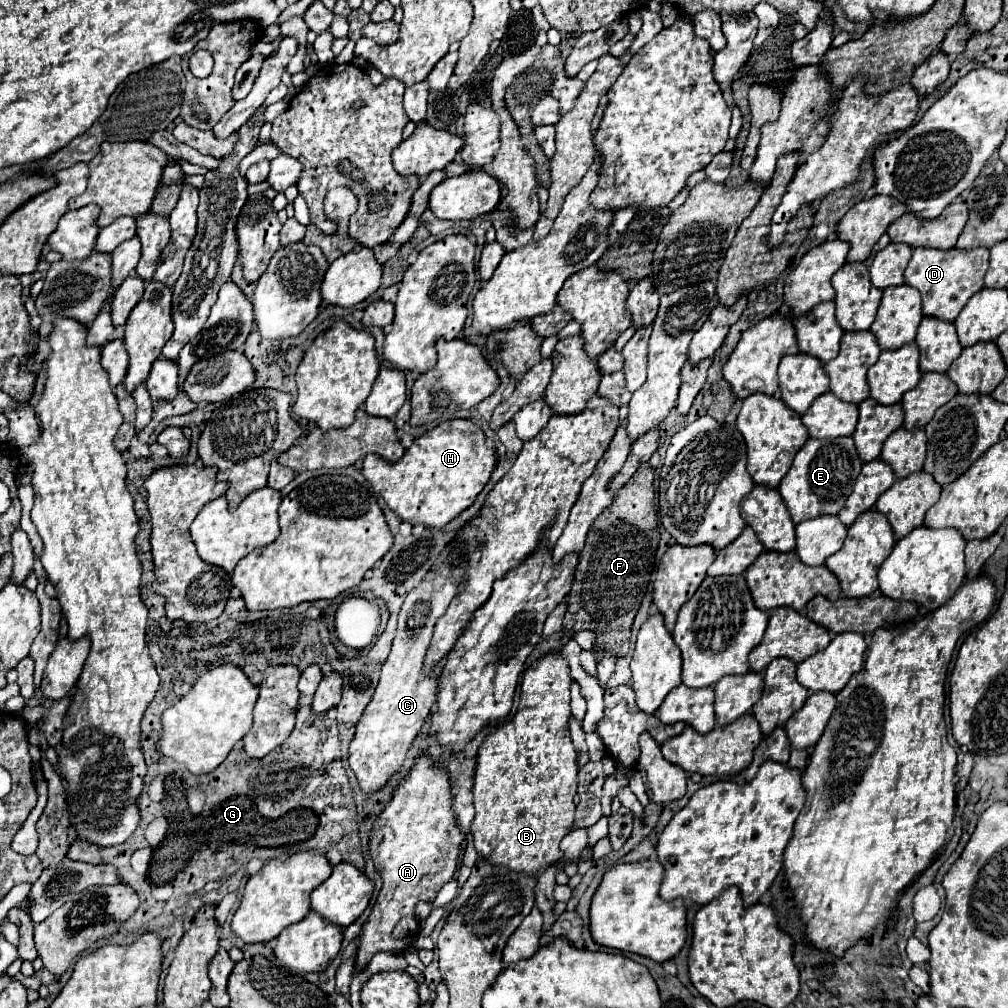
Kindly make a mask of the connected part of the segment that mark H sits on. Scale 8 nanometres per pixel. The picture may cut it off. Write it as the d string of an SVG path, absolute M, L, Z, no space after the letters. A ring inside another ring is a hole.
M447 420L419 436L397 462L387 462L379 454L367 454L363 474L401 520L443 528L473 506L477 494L489 482L495 464L495 450L487 446L479 424L471 420Z

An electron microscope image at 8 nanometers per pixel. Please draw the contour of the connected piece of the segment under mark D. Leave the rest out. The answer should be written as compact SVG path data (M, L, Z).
M915 248L909 266L905 268L905 284L921 292L923 314L933 316L945 322L955 322L967 300L983 288L983 276L989 266L989 250L977 248L971 252L965 250L933 250L933 248Z

